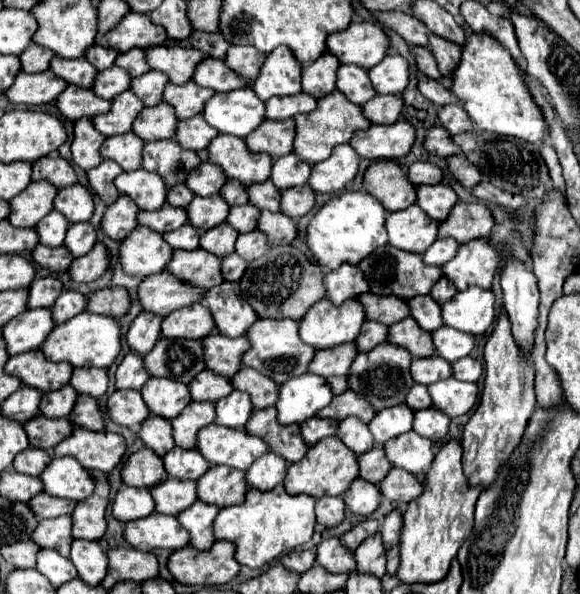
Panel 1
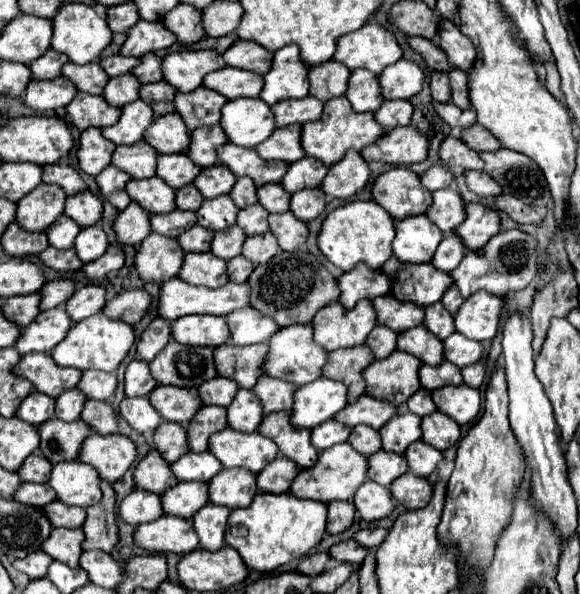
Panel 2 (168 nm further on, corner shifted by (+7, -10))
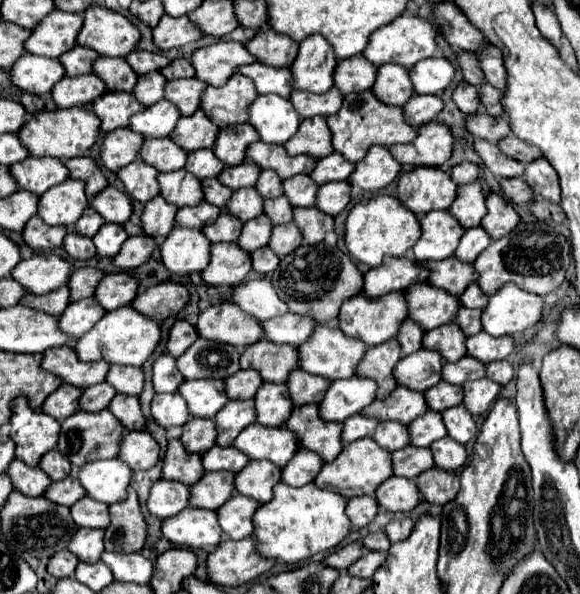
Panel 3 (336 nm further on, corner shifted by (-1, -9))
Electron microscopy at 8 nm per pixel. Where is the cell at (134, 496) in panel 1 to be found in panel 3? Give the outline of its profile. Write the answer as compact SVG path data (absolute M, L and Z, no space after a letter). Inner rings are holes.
M160 479L158 483L154 483L150 497L148 497L148 509L152 515L160 517L160 519L168 519L176 513L180 513L182 509L188 507L190 501L190 487L178 481L168 481L168 479Z

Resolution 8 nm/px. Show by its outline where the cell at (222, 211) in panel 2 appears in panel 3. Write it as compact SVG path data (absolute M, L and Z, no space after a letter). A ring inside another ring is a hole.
M254 187L238 189L238 191L234 191L234 195L228 203L228 213L238 217L240 221L250 221L264 213L264 201Z

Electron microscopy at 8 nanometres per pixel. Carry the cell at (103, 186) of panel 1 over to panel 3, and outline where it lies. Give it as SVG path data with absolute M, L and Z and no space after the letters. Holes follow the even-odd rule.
M136 159L130 165L122 167L118 171L118 177L126 185L128 195L136 201L148 203L150 199L154 199L160 193L158 179L156 179L158 171L154 167L150 167L148 163L144 163L142 159Z

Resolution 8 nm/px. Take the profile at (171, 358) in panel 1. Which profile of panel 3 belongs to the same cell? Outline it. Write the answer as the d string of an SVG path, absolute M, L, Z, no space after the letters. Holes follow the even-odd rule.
M198 339L182 357L178 369L184 379L226 379L240 369L240 351L226 343Z

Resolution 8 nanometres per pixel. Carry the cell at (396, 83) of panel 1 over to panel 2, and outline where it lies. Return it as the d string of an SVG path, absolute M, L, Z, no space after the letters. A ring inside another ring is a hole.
M398 60L378 76L384 100L412 98L422 90L422 80L424 80L424 70L410 60Z

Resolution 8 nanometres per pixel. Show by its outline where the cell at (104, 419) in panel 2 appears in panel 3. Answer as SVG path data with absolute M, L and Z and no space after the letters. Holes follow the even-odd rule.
M116 395L112 399L112 403L108 405L108 409L122 421L122 425L128 431L138 431L146 427L146 417L140 411L140 401L138 397L132 395Z

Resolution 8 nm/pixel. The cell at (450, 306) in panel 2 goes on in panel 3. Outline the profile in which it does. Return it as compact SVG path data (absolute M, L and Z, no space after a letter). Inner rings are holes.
M472 283L462 295L460 295L460 303L464 307L472 307L472 309L482 309L486 307L486 299L488 295L482 293L482 289L478 287L478 283Z

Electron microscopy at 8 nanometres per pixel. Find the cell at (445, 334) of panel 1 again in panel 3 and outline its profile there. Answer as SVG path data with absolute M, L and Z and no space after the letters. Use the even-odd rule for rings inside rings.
M480 331L474 337L468 337L466 341L468 355L480 359L482 363L492 363L498 359L506 359L510 353L514 353L516 341L514 337L492 337L486 335L486 331Z

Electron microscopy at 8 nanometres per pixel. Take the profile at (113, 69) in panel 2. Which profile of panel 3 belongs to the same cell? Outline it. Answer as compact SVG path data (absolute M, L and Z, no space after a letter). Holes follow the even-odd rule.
M142 49L130 53L130 55L126 57L126 61L128 61L130 67L132 67L136 73L140 73L140 75L150 73L150 71L160 71L160 69L164 69L166 65L170 65L170 59L168 59L166 55L162 55L162 53L152 53L152 51L142 51Z

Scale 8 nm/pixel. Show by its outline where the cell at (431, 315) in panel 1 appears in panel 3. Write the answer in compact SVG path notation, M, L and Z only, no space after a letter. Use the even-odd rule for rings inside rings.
M460 307L458 315L456 315L456 323L462 327L462 331L470 337L470 335L476 335L482 331L482 309L466 309L466 307Z

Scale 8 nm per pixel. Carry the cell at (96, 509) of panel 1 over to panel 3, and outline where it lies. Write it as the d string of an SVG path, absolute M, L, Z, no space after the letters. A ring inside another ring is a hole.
M128 489L128 499L122 503L110 505L110 527L106 529L106 551L120 549L128 553L130 549L142 549L148 535L148 525L140 509L140 501L136 491Z

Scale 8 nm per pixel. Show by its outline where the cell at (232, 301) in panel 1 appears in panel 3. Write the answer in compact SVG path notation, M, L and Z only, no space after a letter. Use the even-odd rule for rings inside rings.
M288 313L288 315L264 321L262 327L264 327L264 337L268 341L290 343L298 347L298 343L304 343L314 333L314 327L318 327L318 323L314 323L314 319L306 315Z

